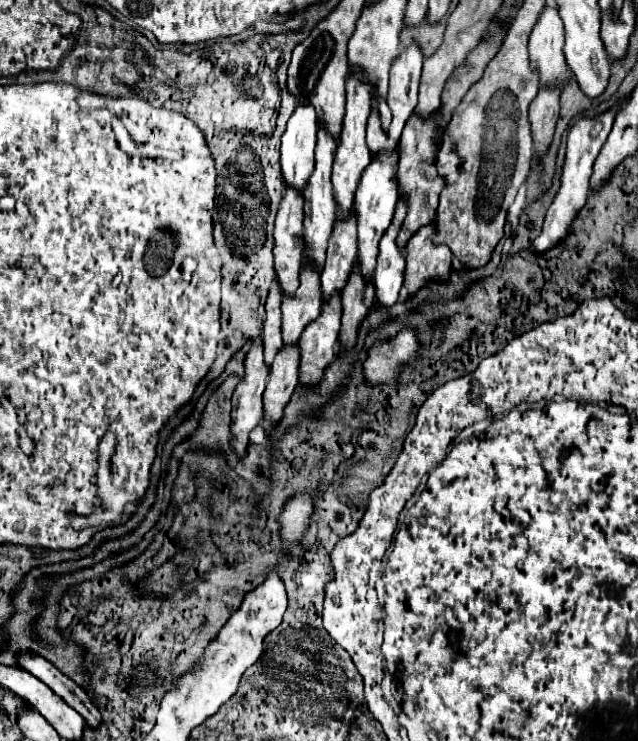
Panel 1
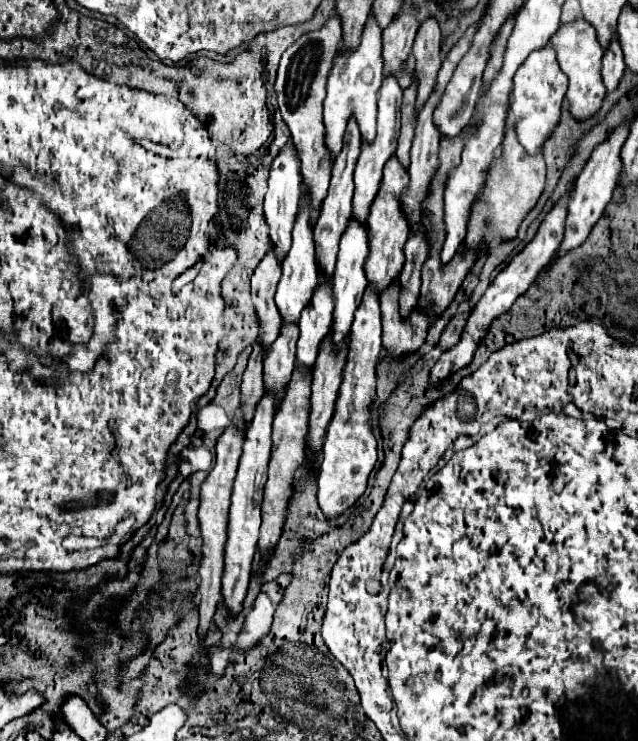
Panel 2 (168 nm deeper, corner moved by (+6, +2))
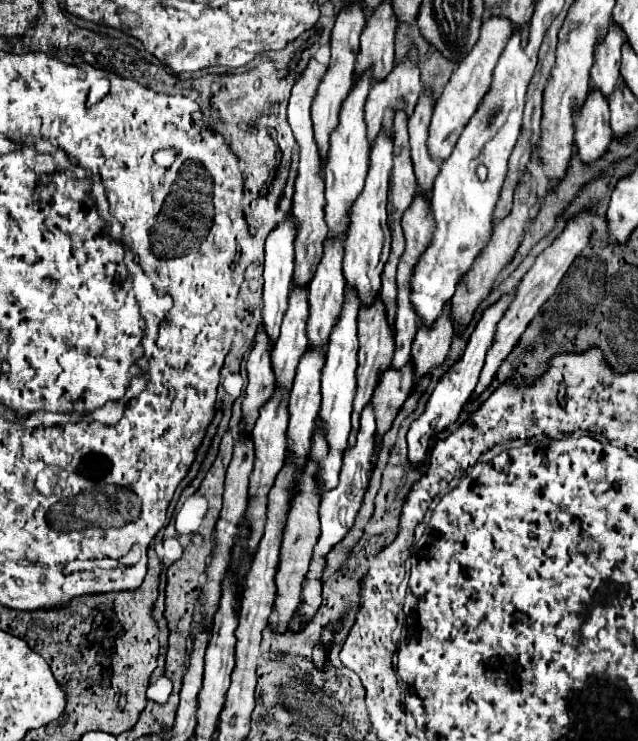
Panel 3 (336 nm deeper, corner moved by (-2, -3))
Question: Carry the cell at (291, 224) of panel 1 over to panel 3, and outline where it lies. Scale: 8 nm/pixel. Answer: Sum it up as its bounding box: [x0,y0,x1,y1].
[242,326,276,432]

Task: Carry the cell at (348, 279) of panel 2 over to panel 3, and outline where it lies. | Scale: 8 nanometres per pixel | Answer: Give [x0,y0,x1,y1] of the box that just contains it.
[318,288,360,492]

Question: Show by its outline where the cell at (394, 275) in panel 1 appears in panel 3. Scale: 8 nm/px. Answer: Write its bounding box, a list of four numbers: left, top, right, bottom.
[292,402,376,630]

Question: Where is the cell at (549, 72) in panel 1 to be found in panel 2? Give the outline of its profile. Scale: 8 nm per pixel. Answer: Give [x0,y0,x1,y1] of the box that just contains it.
[510,47,568,155]

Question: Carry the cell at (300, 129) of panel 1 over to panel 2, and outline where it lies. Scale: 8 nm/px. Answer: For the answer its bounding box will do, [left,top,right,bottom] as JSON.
[264,147,302,261]

